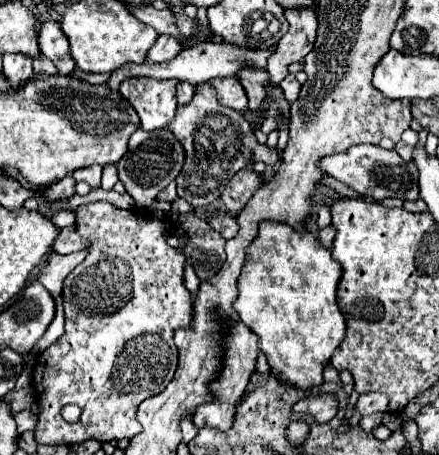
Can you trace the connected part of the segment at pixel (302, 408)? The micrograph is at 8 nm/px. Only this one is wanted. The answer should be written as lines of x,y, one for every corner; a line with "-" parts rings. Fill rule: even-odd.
321,393
319,397
307,397
307,399
301,399
299,403
293,405
293,411
295,413
307,413
311,415
317,423
325,425
333,419
333,415
337,413
337,399
333,395
327,395
327,393

